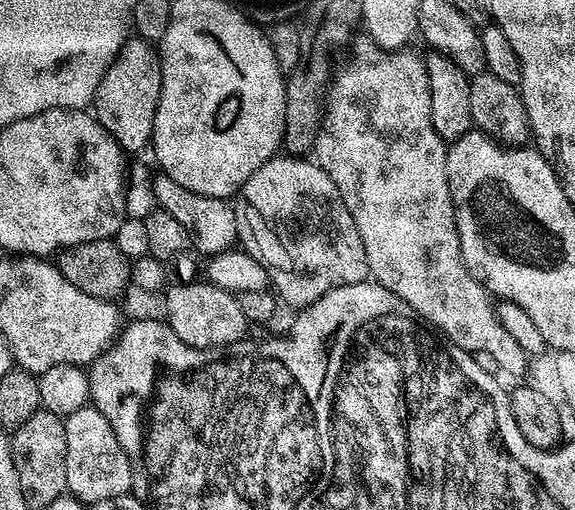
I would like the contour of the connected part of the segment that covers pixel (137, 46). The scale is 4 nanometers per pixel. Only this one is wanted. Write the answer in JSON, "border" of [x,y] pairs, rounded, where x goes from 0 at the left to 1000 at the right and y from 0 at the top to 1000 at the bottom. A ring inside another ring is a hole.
{"border":[[[228,71],[186,133],[158,202],[169,239],[193,265],[212,296],[245,294],[266,276],[270,220],[280,178],[280,110],[275,92],[254,75]]]}

